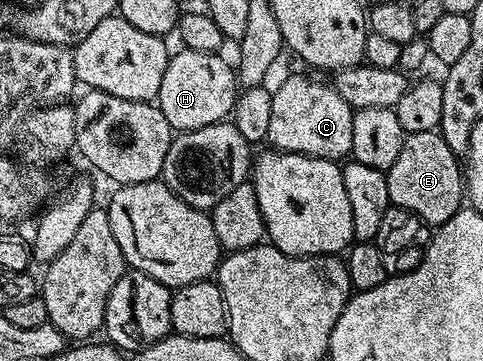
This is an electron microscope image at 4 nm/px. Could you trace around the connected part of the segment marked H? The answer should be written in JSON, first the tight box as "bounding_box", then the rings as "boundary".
{"bounding_box":[158,47,238,133],"boundary":[[[181,47],[180,52],[173,51],[168,58],[166,74],[162,74],[162,86],[158,97],[158,105],[166,116],[167,121],[177,133],[198,130],[202,126],[210,126],[227,121],[232,114],[232,107],[236,104],[238,95],[238,76],[223,60],[223,55],[215,52],[199,52]]]}

